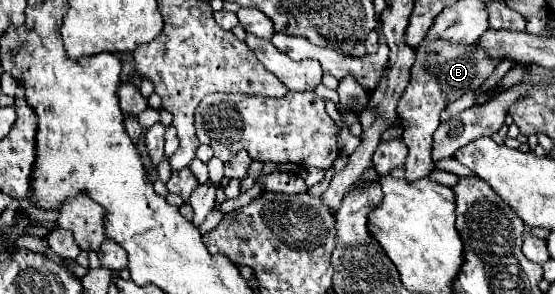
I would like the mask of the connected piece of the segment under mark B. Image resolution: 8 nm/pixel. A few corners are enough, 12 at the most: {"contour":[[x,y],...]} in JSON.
{"contour":[[424,39],[398,101],[406,179],[434,169],[440,111],[492,77],[506,57]]}

